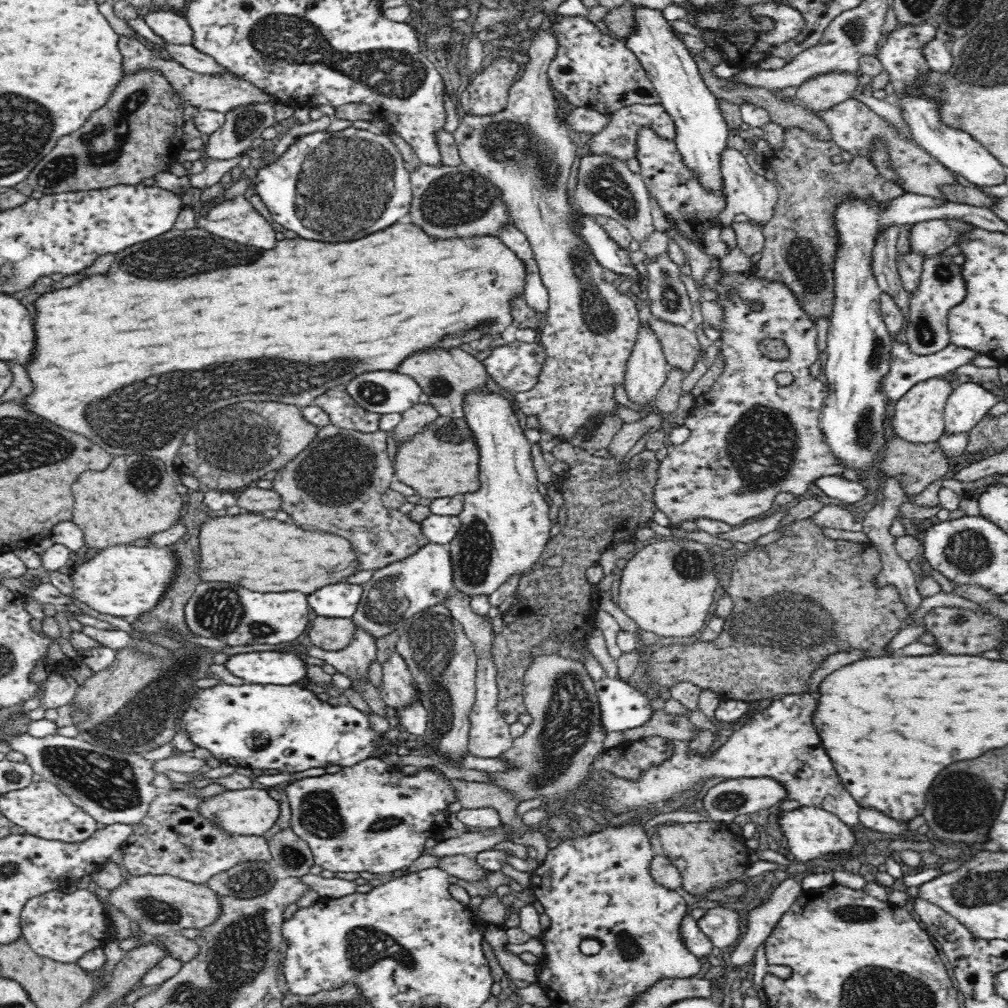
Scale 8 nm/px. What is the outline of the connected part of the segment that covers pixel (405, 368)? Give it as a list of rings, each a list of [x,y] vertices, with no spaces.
[[[426,348],[404,360],[404,364],[395,368],[396,372],[411,376],[426,394],[429,403],[440,415],[448,418],[463,416],[463,396],[472,389],[485,386],[486,373],[484,363],[463,352],[460,348]]]

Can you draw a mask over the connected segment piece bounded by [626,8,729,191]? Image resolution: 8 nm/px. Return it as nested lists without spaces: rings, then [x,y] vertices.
[[[636,9],[636,32],[628,36],[627,47],[637,56],[647,77],[661,98],[661,105],[675,123],[674,142],[684,157],[686,167],[696,171],[696,179],[706,189],[724,191],[719,156],[726,147],[728,126],[719,109],[719,101],[703,81],[703,76],[688,52],[688,47],[675,35],[674,28],[662,12]]]

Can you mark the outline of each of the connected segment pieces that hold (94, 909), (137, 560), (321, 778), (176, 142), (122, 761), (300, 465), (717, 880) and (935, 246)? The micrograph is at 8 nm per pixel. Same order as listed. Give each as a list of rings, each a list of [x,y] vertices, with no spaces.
[[[56,889],[28,899],[22,907],[19,923],[21,934],[36,954],[60,963],[74,964],[92,947],[103,947],[109,941],[109,920],[100,898],[87,889],[73,892]]]
[[[118,544],[100,549],[96,556],[72,569],[73,594],[96,612],[116,617],[143,615],[155,607],[166,582],[174,576],[176,564],[170,548],[140,548],[134,544]]]
[[[376,757],[342,767],[336,774],[325,773],[291,781],[285,791],[290,806],[289,827],[309,844],[316,866],[326,870],[374,870],[374,873],[390,873],[390,870],[407,867],[416,860],[429,840],[449,828],[446,824],[448,802],[455,801],[454,793],[440,777],[421,768],[413,776],[404,775]]]
[[[142,70],[120,79],[109,96],[108,104],[90,114],[90,118],[72,134],[60,137],[52,150],[45,154],[25,178],[36,192],[44,195],[61,192],[88,192],[116,185],[135,185],[143,178],[152,178],[158,173],[170,172],[184,146],[184,121],[177,98],[173,96],[170,83],[155,70]]]
[[[26,734],[14,736],[7,742],[10,751],[24,755],[26,763],[34,773],[38,773],[45,781],[55,784],[78,808],[82,808],[96,823],[103,825],[124,824],[134,827],[145,818],[152,800],[160,796],[160,788],[154,785],[156,761],[144,758],[143,754],[134,752],[118,752],[97,744],[76,738],[66,738],[56,734],[45,738],[35,738]]]
[[[328,424],[317,427],[316,434],[308,446],[270,478],[271,489],[280,495],[278,510],[286,512],[298,528],[310,532],[336,533],[344,537],[357,556],[357,570],[382,568],[397,560],[405,559],[429,542],[416,520],[409,519],[404,512],[384,506],[384,491],[388,491],[395,480],[386,448],[388,444],[384,431],[365,433]]]
[[[715,821],[665,823],[657,826],[656,832],[652,834],[651,849],[655,855],[668,857],[673,862],[681,874],[683,888],[690,894],[708,894],[708,888],[734,880],[734,884],[724,891],[724,896],[738,897],[746,892],[748,885],[744,870],[751,864],[754,855],[750,849],[744,847],[745,839],[732,834],[727,825]]]
[[[928,220],[914,224],[908,232],[910,253],[924,260],[935,258],[948,247],[958,243],[958,236],[970,230],[962,221]]]

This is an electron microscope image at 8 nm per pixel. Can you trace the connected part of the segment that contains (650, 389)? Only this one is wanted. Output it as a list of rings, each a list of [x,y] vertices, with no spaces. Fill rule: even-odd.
[[[650,328],[638,330],[638,339],[626,363],[623,384],[628,400],[636,406],[652,405],[666,380],[670,365],[656,334]]]

